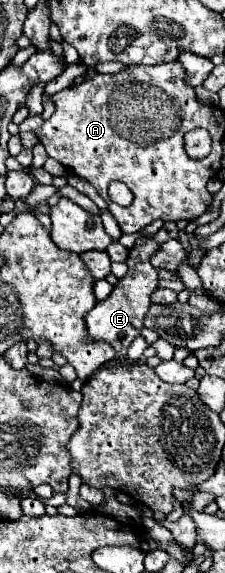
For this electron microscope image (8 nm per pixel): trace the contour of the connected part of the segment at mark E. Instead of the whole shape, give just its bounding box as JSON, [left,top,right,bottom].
[85,242,159,360]

